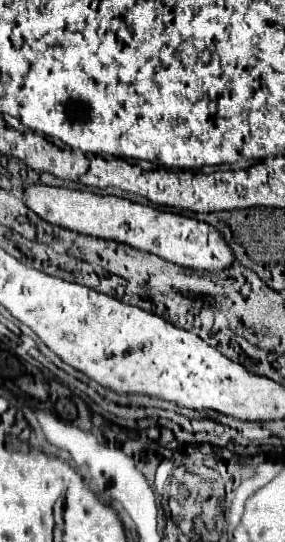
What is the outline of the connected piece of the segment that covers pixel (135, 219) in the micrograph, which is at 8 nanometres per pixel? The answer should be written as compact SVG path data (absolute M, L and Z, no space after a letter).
M30 184L24 188L24 204L42 220L54 226L102 240L122 242L132 248L156 254L178 266L196 270L222 270L232 266L234 262L230 246L212 226L174 212L164 212L152 206L130 202L126 198L100 196L92 192L46 186L46 184Z

